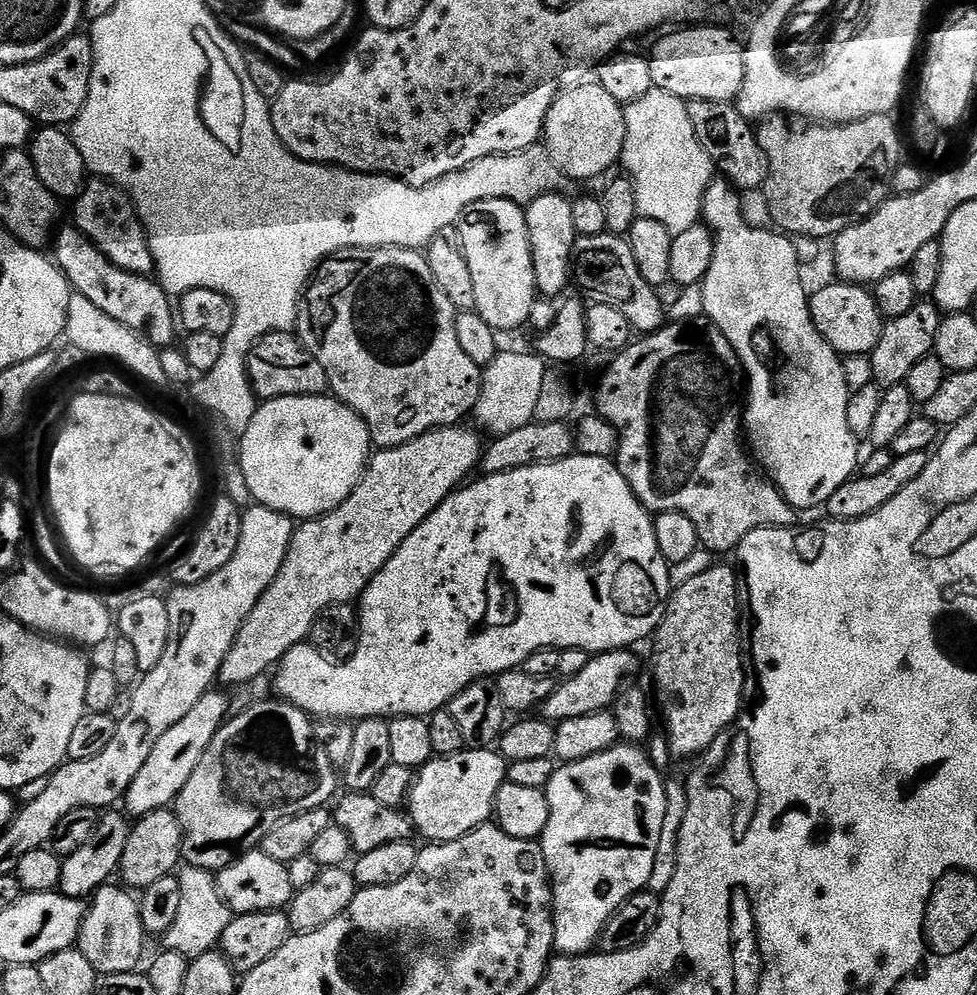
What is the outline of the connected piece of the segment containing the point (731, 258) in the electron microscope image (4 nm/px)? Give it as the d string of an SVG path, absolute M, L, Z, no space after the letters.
M724 178L713 179L711 186L708 187L704 195L702 220L703 223L712 229L712 235L715 236L716 241L714 242L714 262L710 262L710 270L702 282L704 291L703 315L711 320L712 323L716 324L718 330L722 330L722 334L726 334L730 346L738 354L740 365L742 365L745 370L746 403L744 406L742 428L743 431L747 433L746 444L750 449L751 455L754 457L755 463L763 469L768 479L771 480L777 490L784 495L786 502L790 502L790 506L794 506L798 510L816 508L819 504L821 507L827 505L830 494L834 494L834 490L838 490L838 486L842 486L846 481L853 479L853 477L857 475L858 461L862 456L862 452L856 449L858 438L846 426L846 406L848 405L850 391L846 384L846 376L843 374L844 361L842 357L828 345L826 338L822 338L822 334L818 334L818 330L814 326L812 315L810 314L810 306L808 305L810 298L805 290L802 290L801 279L799 278L801 262L798 254L794 250L791 239L776 230L767 232L764 228L751 228L751 226L748 225L747 218L744 217L743 210L740 209L739 195L741 196L741 193Z

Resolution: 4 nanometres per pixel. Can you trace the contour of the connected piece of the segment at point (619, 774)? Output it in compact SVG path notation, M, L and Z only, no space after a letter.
M617 742L613 748L590 754L588 758L561 763L550 778L546 791L550 802L550 822L546 822L546 830L538 843L544 852L548 879L552 882L552 921L556 939L554 948L557 953L566 956L583 956L599 941L600 931L604 929L604 923L610 918L610 914L614 914L614 910L618 910L618 906L622 906L626 898L630 898L635 892L643 892L647 889L650 874L654 874L654 858L658 858L658 842L662 842L662 822L666 822L668 801L666 780L662 772L655 768L654 762L643 747L632 742Z

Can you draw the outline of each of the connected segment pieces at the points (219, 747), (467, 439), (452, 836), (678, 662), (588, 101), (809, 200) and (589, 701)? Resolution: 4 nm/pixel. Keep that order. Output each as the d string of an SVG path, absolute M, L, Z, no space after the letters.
M273 698L250 706L250 710L235 713L225 719L218 734L214 734L206 754L202 754L202 762L198 762L194 774L190 774L190 782L186 782L174 801L174 811L182 826L180 854L183 863L190 868L219 873L239 856L253 851L278 822L306 810L325 807L329 803L327 800L337 795L336 784L338 788L338 769L330 762L318 739L313 717L297 704Z
M464 427L431 428L426 434L402 446L379 449L369 459L358 486L352 491L350 498L342 502L342 506L330 510L325 516L313 516L297 527L286 550L286 562L282 562L282 570L278 570L278 578L274 578L274 582L266 586L262 598L258 598L246 622L242 622L242 630L238 630L234 646L230 646L230 654L226 654L222 662L218 677L221 685L224 683L235 686L250 682L250 678L271 673L295 644L307 641L314 618L318 618L318 614L326 610L326 606L346 604L359 598L368 583L378 574L378 570L382 570L382 566L386 566L398 546L402 546L405 538L447 496L461 487L473 475L472 471L477 471L482 455L481 433L475 427Z
M465 747L463 752L449 756L436 756L415 773L412 789L408 792L406 811L412 817L412 827L425 836L425 841L445 844L470 834L480 825L493 819L498 790L507 781L509 761L491 747Z
M720 562L713 563L712 568L710 570L706 570L702 574L694 574L693 576L681 579L679 583L675 585L674 591L669 595L668 598L668 607L664 610L664 617L662 618L662 622L657 626L654 639L651 641L652 644L652 668L656 671L656 696L654 692L654 700L660 703L660 712L664 715L664 728L666 731L666 739L668 741L669 750L673 757L678 758L678 756L696 756L699 757L701 754L708 751L709 746L714 742L714 738L718 738L719 736L724 736L725 733L731 729L732 725L736 723L737 716L740 715L741 707L744 703L744 658L742 655L742 641L740 638L740 590L738 587L738 572L735 567L732 568L728 564L720 564Z
M585 82L563 92L550 106L544 123L542 147L565 177L592 180L621 163L626 142L625 105L602 90L599 82Z
M777 114L758 124L760 145L768 159L768 176L762 195L777 229L792 236L835 238L851 224L871 216L890 196L892 175L902 163L900 132L891 115L871 116L849 124L813 122L804 116Z
M632 650L595 653L578 674L561 679L557 683L554 694L550 694L542 705L543 719L551 720L553 725L557 725L570 718L582 718L586 714L611 709L620 689L635 677L632 676L636 672L634 653Z

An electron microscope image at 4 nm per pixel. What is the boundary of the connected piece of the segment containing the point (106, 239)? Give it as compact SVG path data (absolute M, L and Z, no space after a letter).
M92 178L84 185L84 191L74 201L76 207L75 227L82 234L94 242L94 246L114 266L130 270L139 276L152 276L156 259L148 245L148 233L144 231L144 223L136 214L136 205L133 204L131 196L122 188L116 187L111 180L103 178Z

